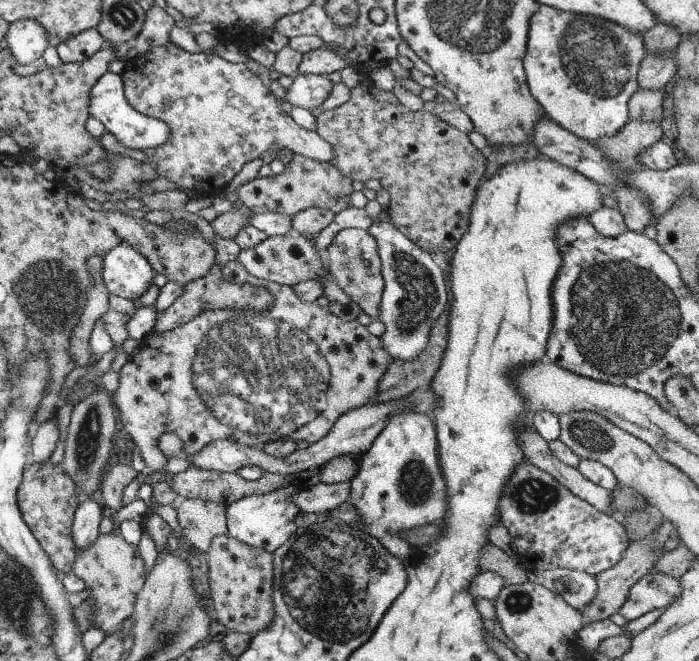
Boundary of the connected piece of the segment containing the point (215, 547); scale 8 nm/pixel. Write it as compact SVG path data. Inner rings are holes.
M225 534L213 536L205 554L212 617L233 632L254 635L267 630L273 620L271 553Z

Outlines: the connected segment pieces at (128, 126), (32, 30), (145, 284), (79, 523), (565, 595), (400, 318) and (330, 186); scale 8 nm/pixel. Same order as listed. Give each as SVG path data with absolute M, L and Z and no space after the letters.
M107 71L93 84L88 96L88 113L91 118L101 122L104 130L109 132L115 140L119 140L127 150L155 148L169 140L169 128L165 122L145 116L134 109L128 101L128 96L123 92L122 80L118 74Z
M31 18L9 23L4 38L17 64L35 62L49 46L43 26Z
M127 244L102 256L100 276L110 295L135 301L152 284L154 275L147 260Z
M85 498L78 503L71 524L71 540L75 544L74 552L81 552L91 546L98 535L98 526L101 518L106 513L105 508L99 508L96 500Z
M555 567L555 570L547 570L547 574L543 572L537 572L533 574L533 580L543 584L543 588L553 592L553 594L559 594L565 604L569 604L573 610L581 612L593 598L596 593L595 577L590 574L573 570L565 569L561 570L559 567Z
M375 218L366 231L376 242L384 282L378 306L378 320L384 326L383 334L379 337L381 348L392 360L413 360L425 348L429 328L443 312L443 306L447 302L443 271L429 257L428 252L421 250L401 234L391 222Z
M293 154L281 173L268 177L254 177L246 184L237 187L235 191L244 209L253 213L274 212L291 217L300 210L311 207L329 210L334 215L338 214L350 207L349 196L352 189L351 180L343 176L333 164Z

